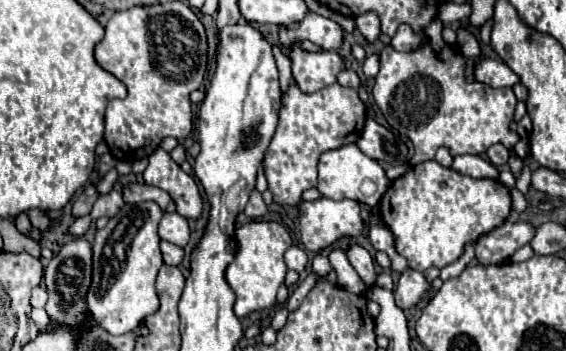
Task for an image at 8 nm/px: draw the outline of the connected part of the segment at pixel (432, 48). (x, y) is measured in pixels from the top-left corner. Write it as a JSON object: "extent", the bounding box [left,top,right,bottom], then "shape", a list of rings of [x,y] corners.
{"extent":[372,18,520,164],"shape":[[[434,18],[424,34],[430,38],[414,52],[396,52],[386,46],[380,54],[380,72],[374,78],[372,96],[386,122],[404,132],[414,144],[410,164],[432,160],[440,146],[448,148],[452,156],[458,154],[484,154],[492,144],[502,142],[514,148],[520,140],[510,134],[510,120],[516,110],[516,96],[512,88],[494,90],[478,80],[466,80],[468,58],[442,40],[442,22]]]}

